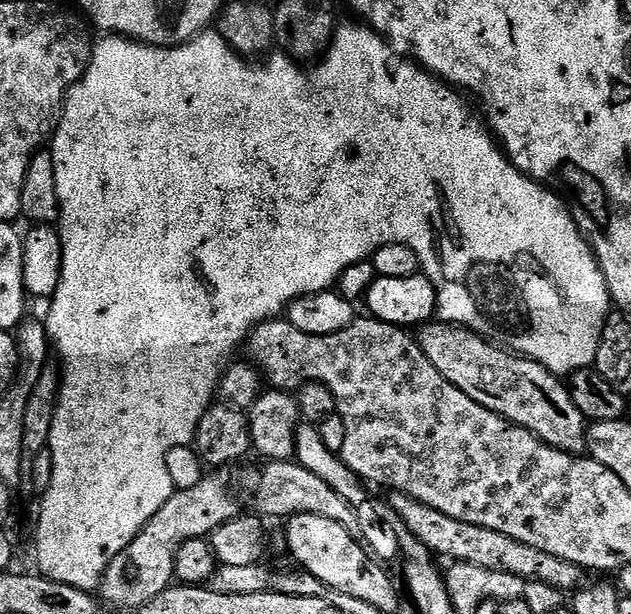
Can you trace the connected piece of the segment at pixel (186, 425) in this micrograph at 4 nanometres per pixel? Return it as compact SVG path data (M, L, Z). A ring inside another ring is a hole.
M363 22L355 23L359 24L340 23L336 27L331 47L323 53L318 63L311 66L316 66L316 68L311 68L308 72L303 69L306 67L302 63L296 62L283 50L279 50L276 56L268 55L266 57L268 60L264 64L250 64L247 61L250 59L240 55L236 49L231 47L230 42L215 30L201 32L192 40L187 41L186 44L176 44L173 48L164 48L158 44L144 44L118 34L107 34L102 37L103 41L100 44L98 41L92 47L91 61L82 80L67 89L67 99L63 102L63 113L59 116L59 125L55 127L49 141L49 151L53 158L53 174L57 174L57 198L59 199L57 231L63 247L63 265L61 266L61 282L57 286L54 296L50 297L51 309L48 310L47 316L45 315L47 334L51 337L51 343L57 356L59 352L61 383L57 415L53 418L53 430L49 445L51 480L45 485L44 492L47 493L44 494L43 505L39 508L39 529L35 532L35 556L39 559L38 571L42 575L48 576L50 580L65 582L69 586L77 586L86 592L95 592L102 585L103 573L107 571L113 558L117 558L117 554L121 554L121 550L125 550L129 546L132 538L147 525L149 518L153 518L153 514L157 514L157 510L161 510L161 506L165 506L165 502L169 502L169 498L177 491L173 478L170 476L169 467L166 466L166 455L174 447L190 445L194 441L195 431L201 418L206 414L207 409L212 407L213 401L216 399L220 376L227 371L232 363L233 357L231 355L238 348L240 351L246 345L251 331L267 320L282 317L288 306L297 298L328 291L338 281L340 274L349 266L353 266L356 260L374 257L375 251L386 244L404 244L413 250L413 254L417 254L422 275L427 276L435 288L435 307L440 317L455 318L459 312L459 317L457 317L459 327L468 328L471 332L476 332L478 336L485 337L491 343L498 344L499 347L505 348L517 356L525 356L529 360L537 361L541 366L548 368L554 376L560 378L570 377L572 372L594 365L597 358L597 346L601 342L601 330L605 326L608 316L612 315L613 301L599 260L592 252L583 233L579 231L579 227L575 225L575 219L571 217L571 208L564 201L564 205L559 201L561 196L558 191L548 188L546 184L538 180L531 180L524 172L517 170L517 166L513 166L513 162L489 131L488 125L482 119L479 121L471 117L471 108L467 105L468 97L462 91L452 88L447 81L440 80L432 72L416 63L414 59L408 58L406 55L404 55L405 57L398 56L391 49L394 47L374 28Z

